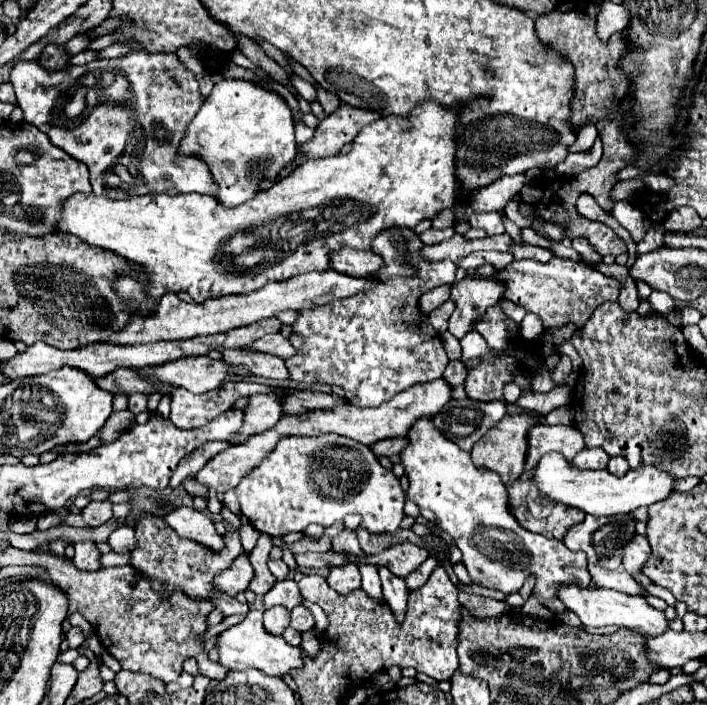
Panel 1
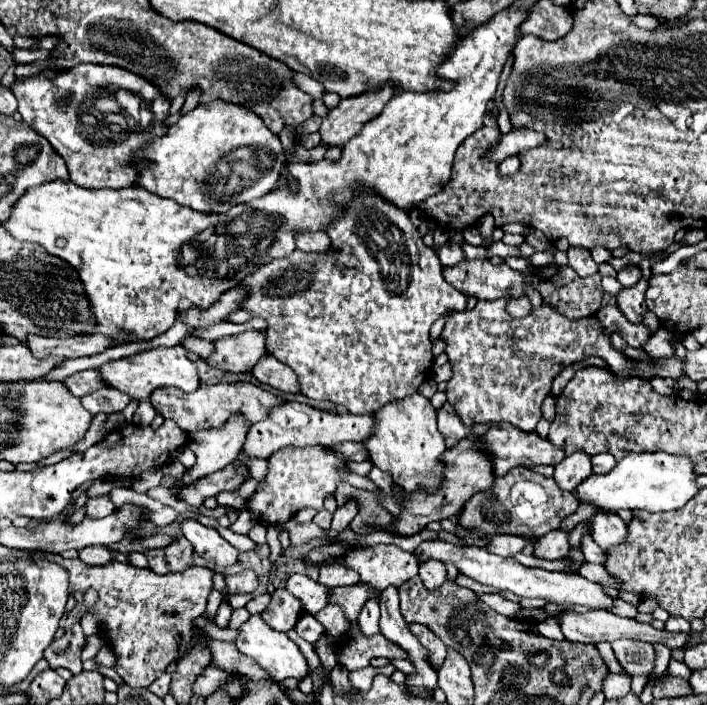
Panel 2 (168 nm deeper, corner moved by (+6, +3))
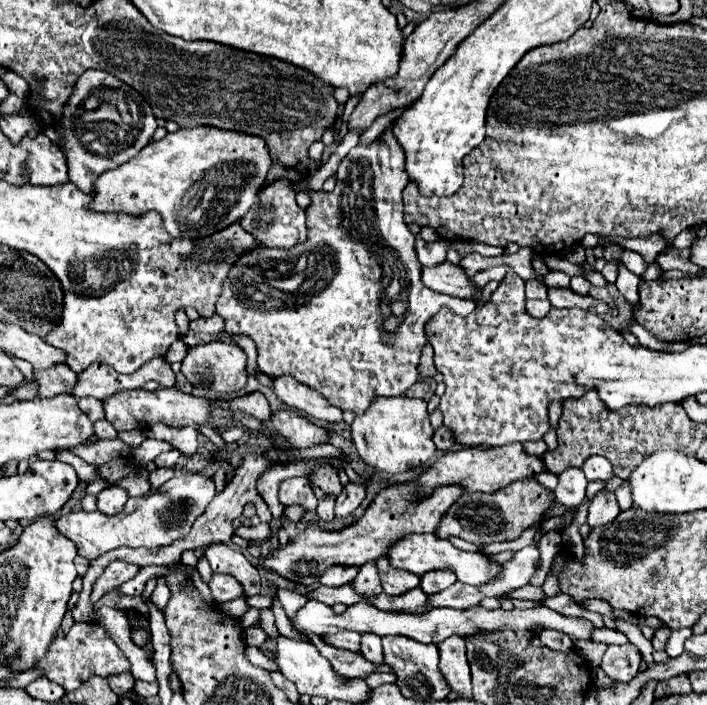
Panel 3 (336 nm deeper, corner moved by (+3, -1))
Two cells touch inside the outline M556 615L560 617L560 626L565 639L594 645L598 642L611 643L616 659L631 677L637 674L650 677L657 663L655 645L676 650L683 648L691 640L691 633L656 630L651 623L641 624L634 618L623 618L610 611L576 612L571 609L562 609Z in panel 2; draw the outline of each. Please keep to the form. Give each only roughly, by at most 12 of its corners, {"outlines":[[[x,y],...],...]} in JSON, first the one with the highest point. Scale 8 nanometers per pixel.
{"outlines":[[[562,609],[565,639],[596,645],[632,639],[683,648],[691,633],[656,630],[610,611]],[[611,643],[629,676],[648,676],[657,663],[655,644]]]}

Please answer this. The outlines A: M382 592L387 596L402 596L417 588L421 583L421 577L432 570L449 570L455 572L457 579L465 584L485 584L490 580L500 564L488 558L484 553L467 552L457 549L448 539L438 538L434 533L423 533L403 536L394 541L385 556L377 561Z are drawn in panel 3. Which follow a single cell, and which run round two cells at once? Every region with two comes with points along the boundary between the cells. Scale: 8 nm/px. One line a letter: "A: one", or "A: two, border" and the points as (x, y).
A: two, border (385, 555), (386, 560), (391, 566), (399, 570), (411, 571), (419, 577)

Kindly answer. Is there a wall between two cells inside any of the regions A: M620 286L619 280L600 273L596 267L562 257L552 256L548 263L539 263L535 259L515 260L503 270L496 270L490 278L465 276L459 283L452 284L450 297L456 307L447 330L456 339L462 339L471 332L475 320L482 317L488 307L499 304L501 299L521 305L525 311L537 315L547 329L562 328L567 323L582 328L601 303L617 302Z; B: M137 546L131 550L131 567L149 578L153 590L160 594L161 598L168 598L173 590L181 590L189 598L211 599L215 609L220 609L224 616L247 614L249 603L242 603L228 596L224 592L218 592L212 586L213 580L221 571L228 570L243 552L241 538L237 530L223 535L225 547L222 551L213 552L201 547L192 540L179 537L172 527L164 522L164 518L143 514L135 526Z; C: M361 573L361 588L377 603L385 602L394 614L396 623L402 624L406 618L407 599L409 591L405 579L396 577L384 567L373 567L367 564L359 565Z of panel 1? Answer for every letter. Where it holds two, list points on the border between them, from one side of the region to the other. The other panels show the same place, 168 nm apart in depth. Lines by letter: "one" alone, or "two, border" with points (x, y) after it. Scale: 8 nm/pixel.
A: two, border (490, 277), (497, 279), (503, 285), (501, 298)
B: one
C: two, border (378, 568), (377, 572), (383, 601)

